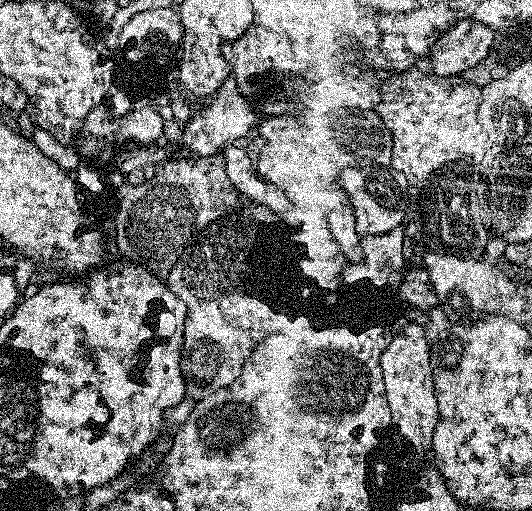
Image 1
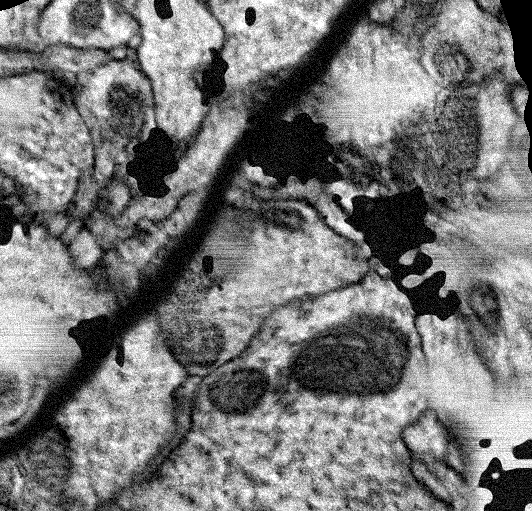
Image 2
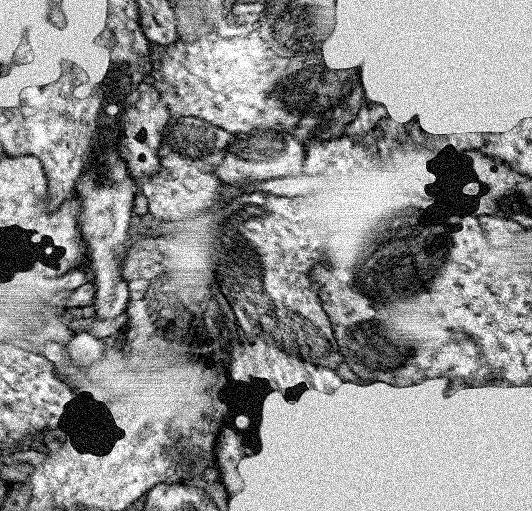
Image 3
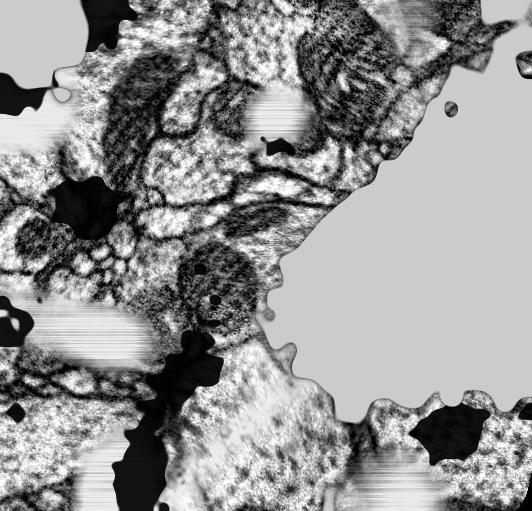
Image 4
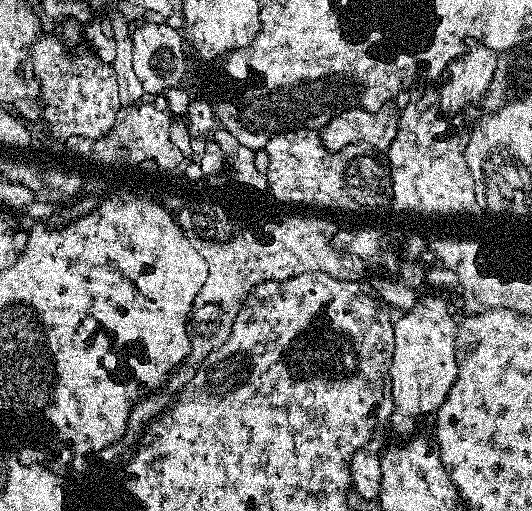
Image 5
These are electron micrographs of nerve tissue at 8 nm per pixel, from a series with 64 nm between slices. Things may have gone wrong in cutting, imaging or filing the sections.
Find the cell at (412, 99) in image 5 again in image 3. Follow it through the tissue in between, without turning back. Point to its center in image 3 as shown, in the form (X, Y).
(226, 82)

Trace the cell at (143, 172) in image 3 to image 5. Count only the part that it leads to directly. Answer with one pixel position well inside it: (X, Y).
(348, 128)

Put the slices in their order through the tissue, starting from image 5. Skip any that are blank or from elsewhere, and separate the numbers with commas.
5, 4, 1, 2, 3

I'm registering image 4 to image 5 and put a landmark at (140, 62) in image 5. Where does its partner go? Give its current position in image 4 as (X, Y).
(11, 257)

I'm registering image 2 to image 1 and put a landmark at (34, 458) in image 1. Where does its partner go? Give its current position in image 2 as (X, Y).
(74, 465)

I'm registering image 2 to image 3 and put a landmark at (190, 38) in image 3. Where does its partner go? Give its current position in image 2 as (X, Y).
(399, 37)

